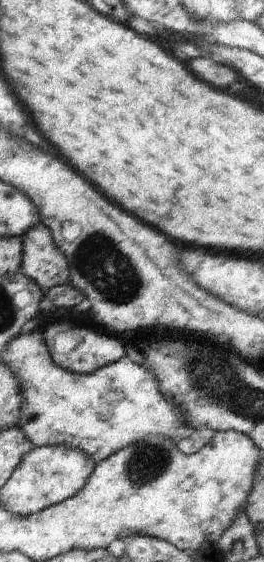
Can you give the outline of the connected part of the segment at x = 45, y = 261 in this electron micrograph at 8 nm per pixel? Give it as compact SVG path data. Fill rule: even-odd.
M44 222L23 233L21 273L33 279L46 292L58 285L71 286L67 258L57 249Z

